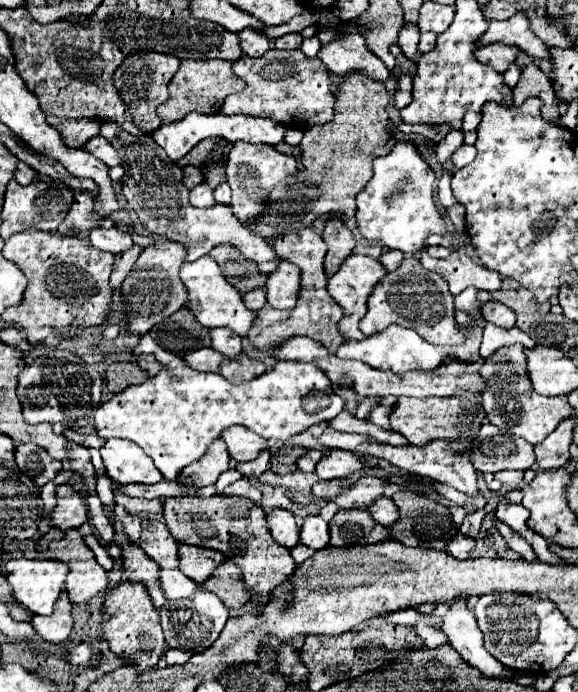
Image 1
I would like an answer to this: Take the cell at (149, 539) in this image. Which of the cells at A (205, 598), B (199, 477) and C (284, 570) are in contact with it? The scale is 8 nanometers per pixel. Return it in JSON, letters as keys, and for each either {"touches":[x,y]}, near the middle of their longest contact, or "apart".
{"A":"apart","B":"apart","C":{"touches":[169,532]}}

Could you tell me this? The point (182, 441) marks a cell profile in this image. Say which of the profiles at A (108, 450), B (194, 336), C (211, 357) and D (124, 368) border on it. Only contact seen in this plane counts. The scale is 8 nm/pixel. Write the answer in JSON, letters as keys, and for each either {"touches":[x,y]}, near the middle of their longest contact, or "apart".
{"A":{"touches":[142,450]},"B":{"touches":[163,347]},"C":{"touches":[196,369]},"D":{"touches":[130,385]}}

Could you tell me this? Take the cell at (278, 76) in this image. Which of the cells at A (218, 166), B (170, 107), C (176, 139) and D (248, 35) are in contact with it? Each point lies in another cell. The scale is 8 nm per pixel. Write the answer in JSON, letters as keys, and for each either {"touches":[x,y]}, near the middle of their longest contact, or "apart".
{"A":"apart","B":{"touches":[233,92]},"C":{"touches":[255,116]},"D":{"touches":[257,56]}}

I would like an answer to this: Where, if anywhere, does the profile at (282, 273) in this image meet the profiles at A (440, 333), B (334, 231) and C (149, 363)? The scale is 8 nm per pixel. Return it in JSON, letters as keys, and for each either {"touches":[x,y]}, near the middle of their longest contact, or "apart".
{"A":"apart","B":"apart","C":"apart"}

